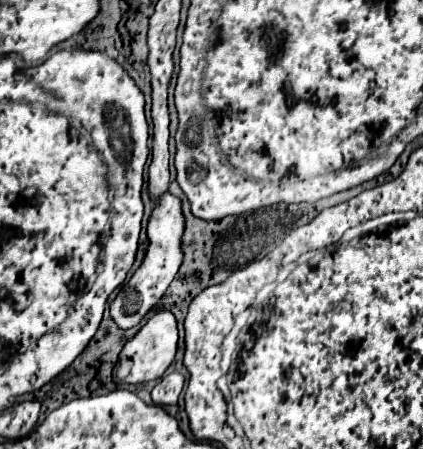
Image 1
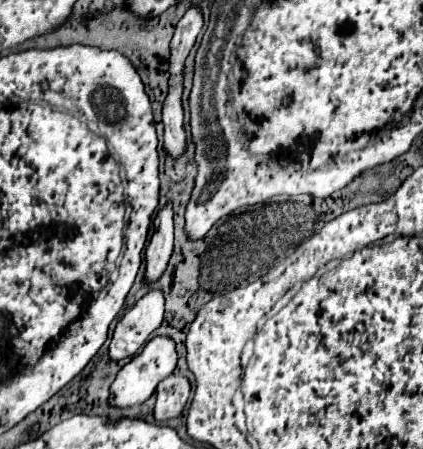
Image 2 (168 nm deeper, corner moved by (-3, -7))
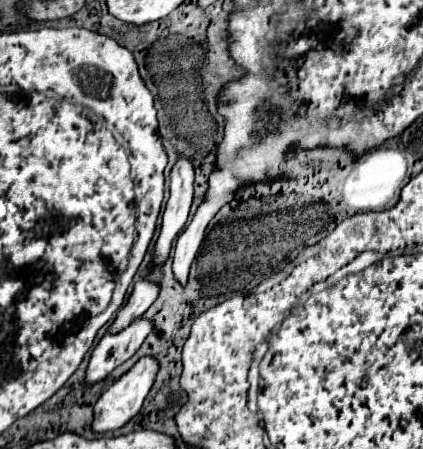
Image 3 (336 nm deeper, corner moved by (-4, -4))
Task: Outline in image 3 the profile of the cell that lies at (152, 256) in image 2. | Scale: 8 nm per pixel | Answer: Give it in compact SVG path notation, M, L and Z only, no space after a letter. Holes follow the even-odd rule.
M140 279L134 285L134 291L132 291L128 303L124 305L124 309L120 309L120 313L116 315L114 323L110 325L108 333L120 333L128 325L132 325L136 319L140 319L146 313L146 309L154 303L154 299L158 297L158 289L160 289L158 285Z

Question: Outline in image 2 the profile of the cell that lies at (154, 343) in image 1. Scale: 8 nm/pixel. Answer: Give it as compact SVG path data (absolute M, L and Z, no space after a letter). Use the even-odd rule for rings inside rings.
M155 336L151 338L145 348L131 358L131 362L127 362L115 382L111 384L111 406L119 406L119 408L125 408L125 406L135 406L135 404L143 404L157 388L157 384L161 380L165 380L167 376L173 374L173 370L177 368L177 350L175 350L175 340L169 338L169 336Z

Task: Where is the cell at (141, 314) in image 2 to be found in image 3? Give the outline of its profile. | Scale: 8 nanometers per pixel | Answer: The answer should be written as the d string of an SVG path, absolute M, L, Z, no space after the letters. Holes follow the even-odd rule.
M146 319L134 321L130 327L116 335L104 335L102 341L96 345L92 351L86 375L84 375L84 385L96 385L104 381L118 365L128 361L144 343L146 335L154 329L154 325Z

